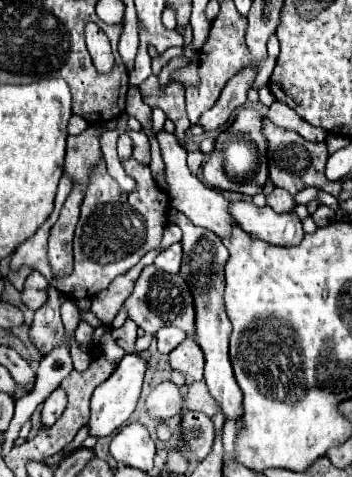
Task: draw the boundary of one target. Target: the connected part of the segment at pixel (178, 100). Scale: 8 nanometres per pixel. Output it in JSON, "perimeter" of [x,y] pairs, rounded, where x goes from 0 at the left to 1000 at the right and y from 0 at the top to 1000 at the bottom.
{"perimeter":[[[440,157],[418,161],[418,170],[406,170],[395,178],[406,212],[423,224],[457,224],[469,233],[469,241],[497,258],[497,283],[503,296],[520,304],[526,291],[526,275],[537,270],[537,245],[526,237],[526,182],[514,174],[480,174],[480,178],[452,178],[452,166]]]}

